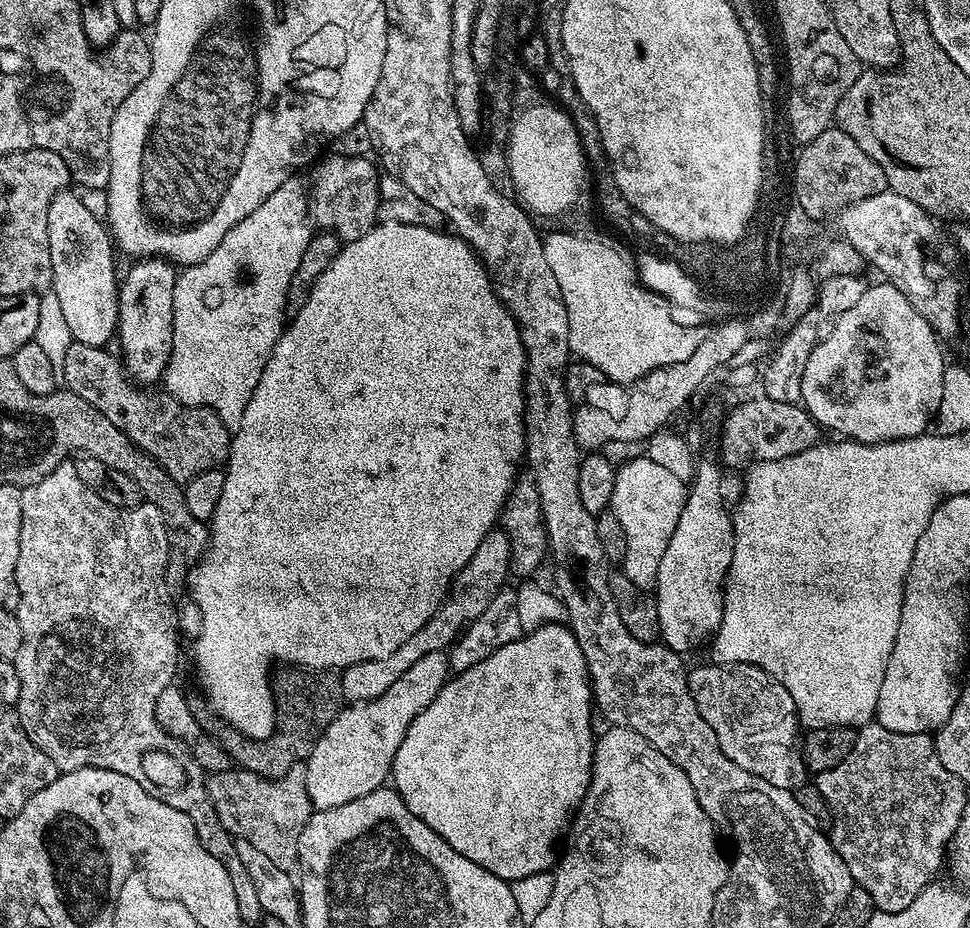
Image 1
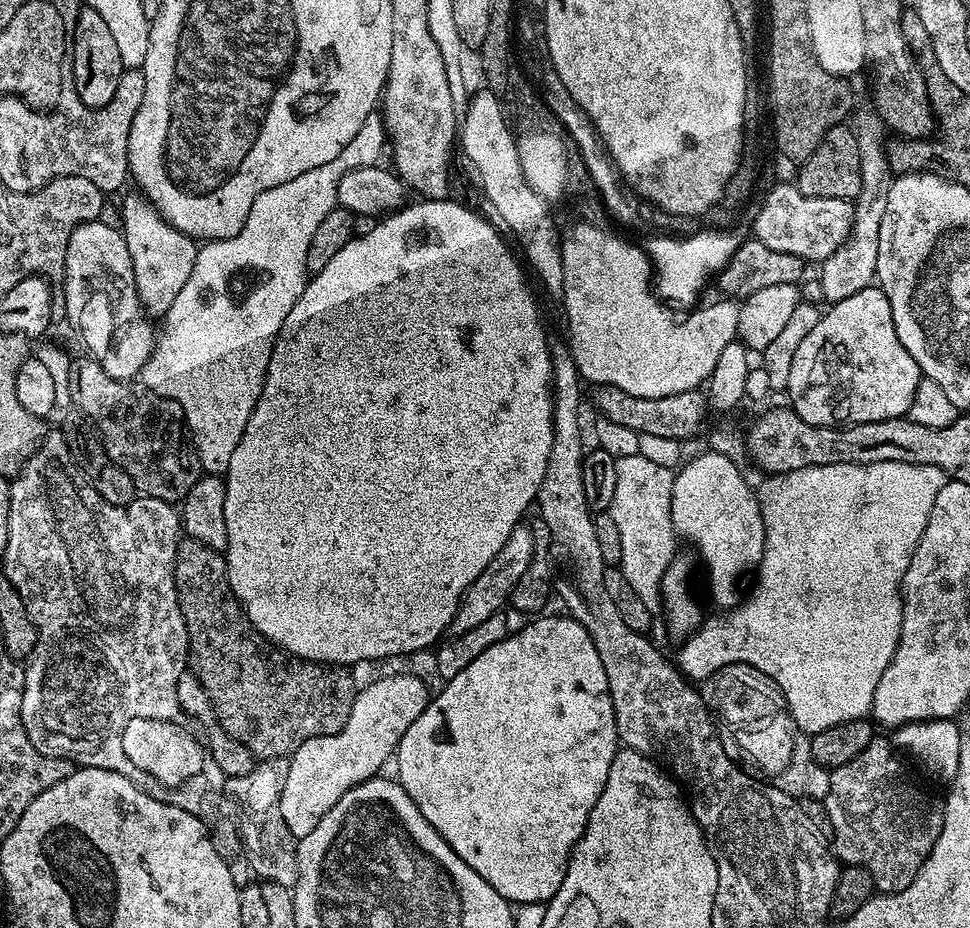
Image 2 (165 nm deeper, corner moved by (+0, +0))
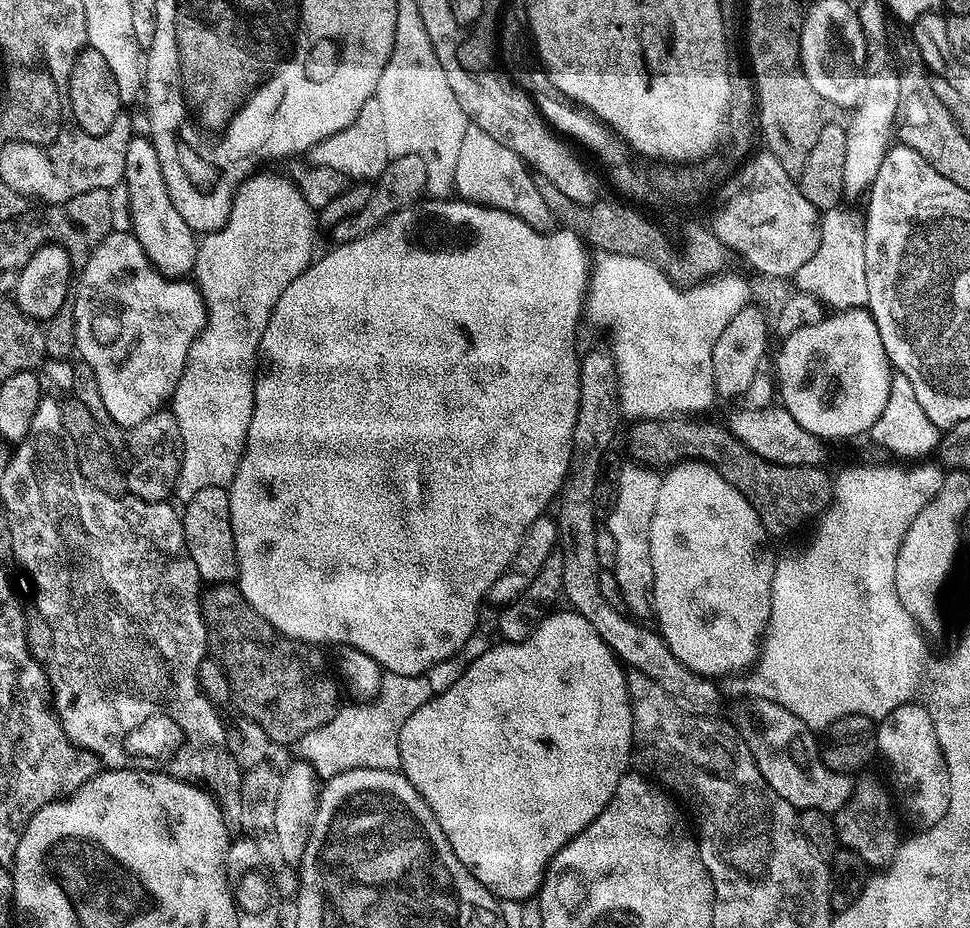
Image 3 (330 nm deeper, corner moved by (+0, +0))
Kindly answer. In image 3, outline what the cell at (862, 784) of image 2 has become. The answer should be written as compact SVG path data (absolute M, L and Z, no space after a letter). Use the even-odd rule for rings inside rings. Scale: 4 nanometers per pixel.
M857 779L848 801L834 813L837 841L847 851L857 852L876 870L891 864L902 843L901 817L898 815L893 793L885 785L884 788L876 780ZM896 812L898 817L896 817Z

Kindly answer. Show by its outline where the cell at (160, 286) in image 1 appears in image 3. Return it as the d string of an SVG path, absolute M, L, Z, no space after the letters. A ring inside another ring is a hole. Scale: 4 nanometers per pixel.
M133 135L130 146L126 146L126 170L122 188L129 196L131 233L138 238L148 261L166 277L187 277L196 266L198 236L190 226L186 226L182 214L174 210L174 202L170 202L170 190L166 190L166 178L162 178L158 150L154 150L147 135Z

